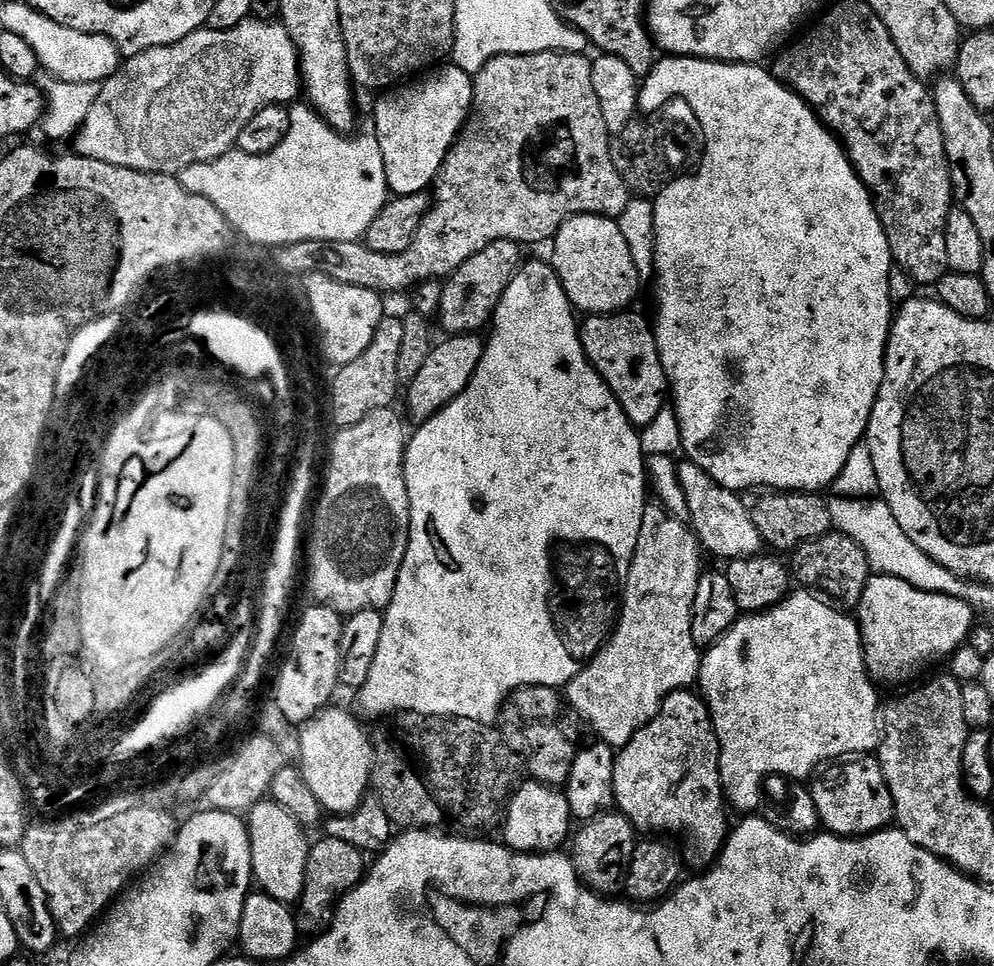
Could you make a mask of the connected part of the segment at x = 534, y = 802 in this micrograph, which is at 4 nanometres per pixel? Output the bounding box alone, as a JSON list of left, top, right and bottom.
[502,779,574,852]

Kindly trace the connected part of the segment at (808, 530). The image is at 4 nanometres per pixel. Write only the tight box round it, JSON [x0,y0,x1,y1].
[740,490,833,554]

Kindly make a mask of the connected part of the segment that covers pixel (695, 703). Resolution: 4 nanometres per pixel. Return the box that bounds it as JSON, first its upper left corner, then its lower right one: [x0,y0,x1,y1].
[614,690,730,870]

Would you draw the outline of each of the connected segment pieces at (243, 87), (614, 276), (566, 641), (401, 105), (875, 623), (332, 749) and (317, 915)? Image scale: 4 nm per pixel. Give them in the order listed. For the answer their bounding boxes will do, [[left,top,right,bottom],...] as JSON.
[[74,18,301,176],[550,216,642,316],[544,536,630,672],[374,66,473,196],[858,575,977,686],[298,706,374,816],[295,835,366,938]]

